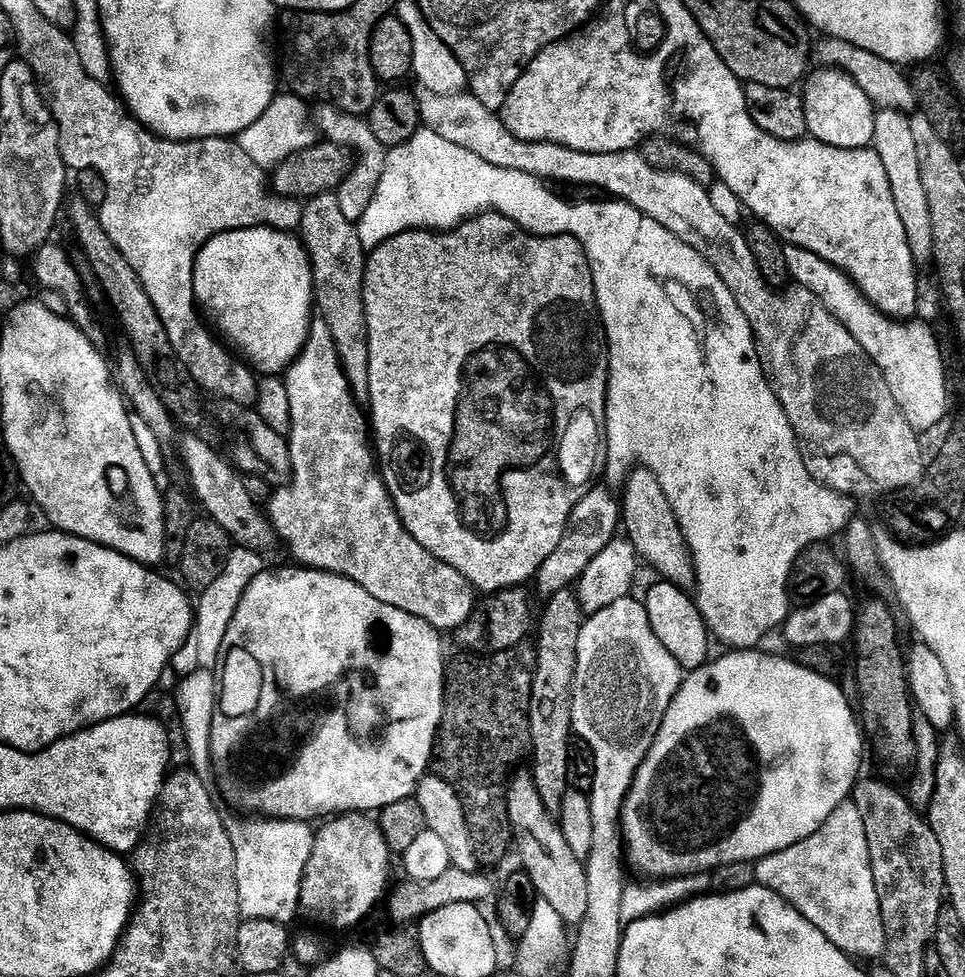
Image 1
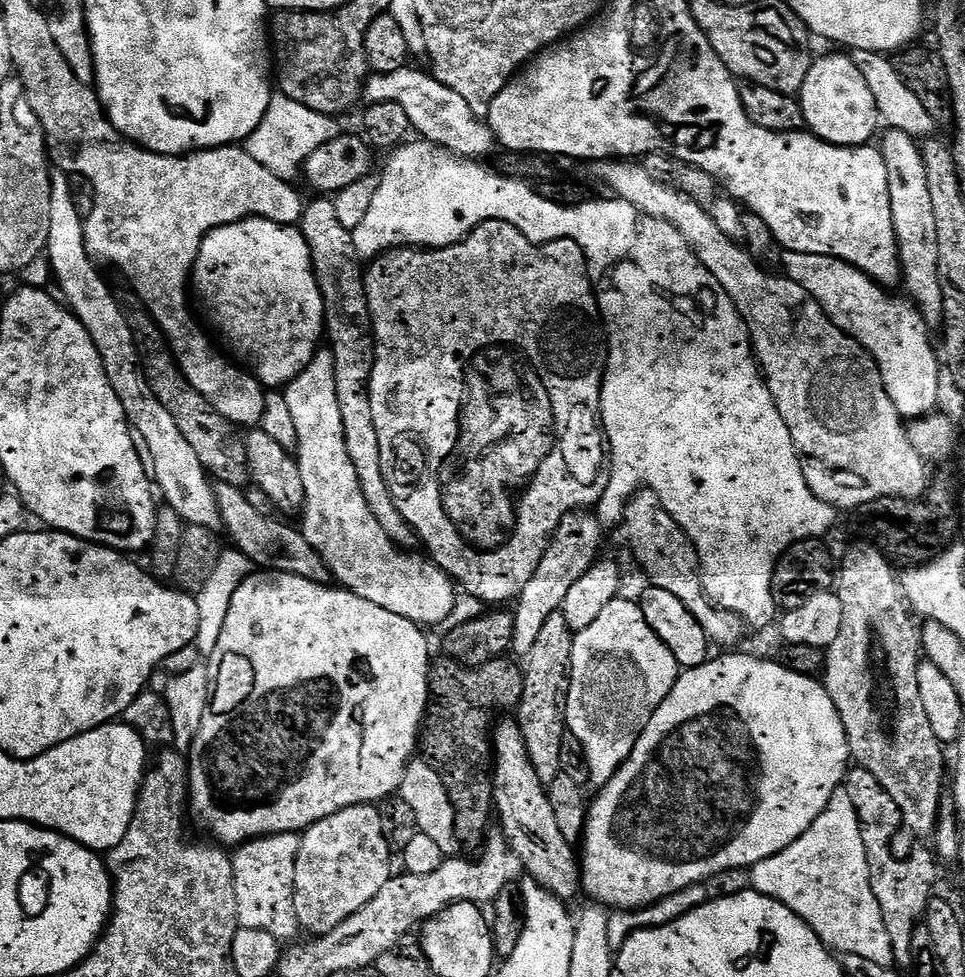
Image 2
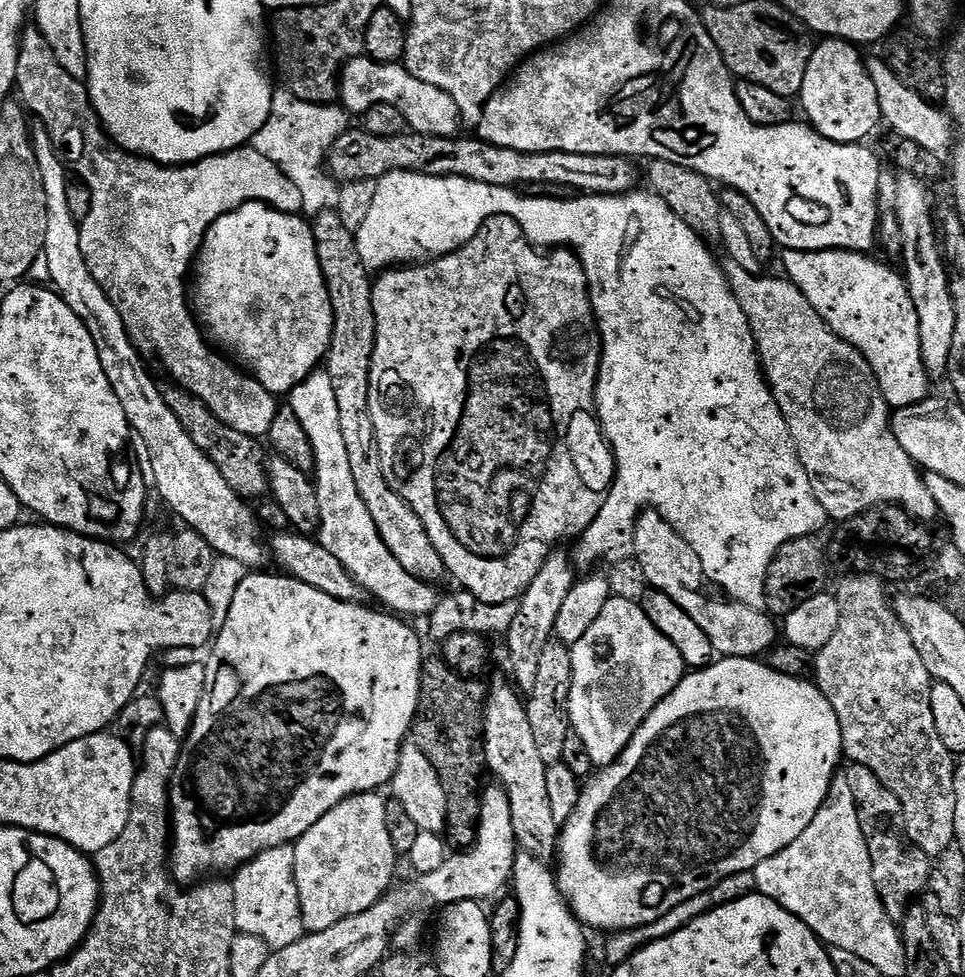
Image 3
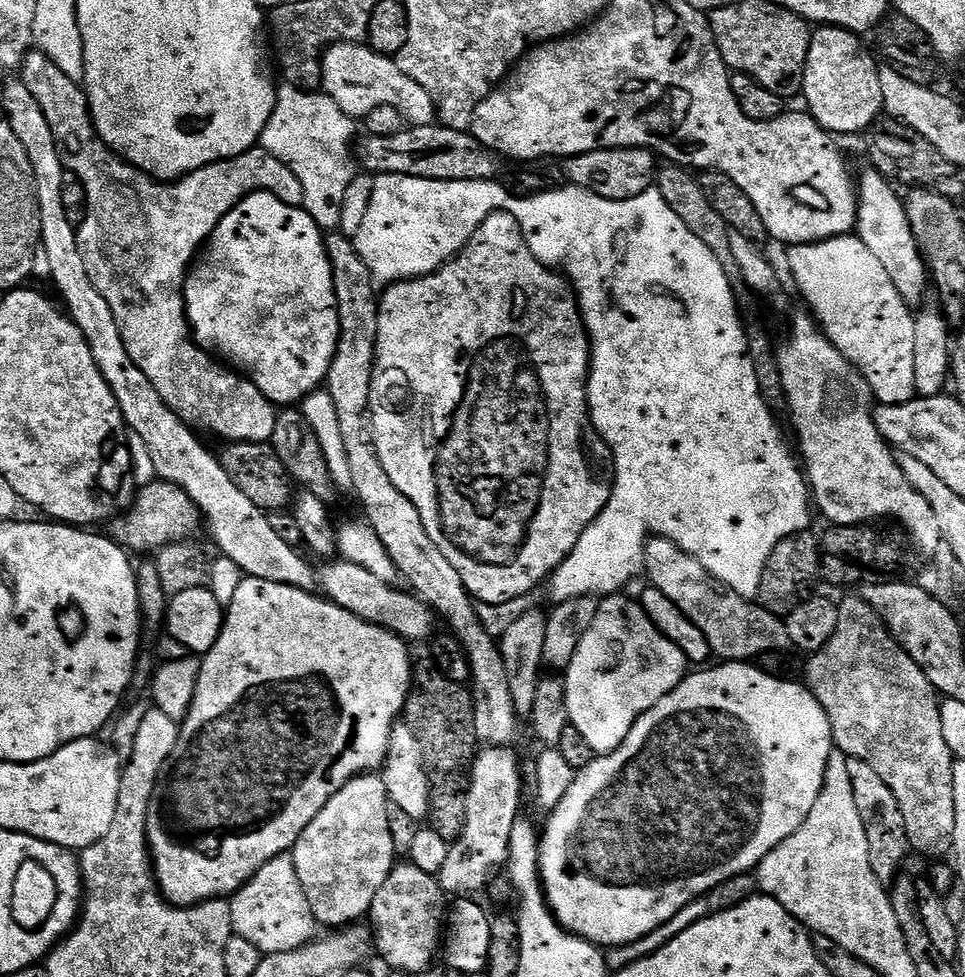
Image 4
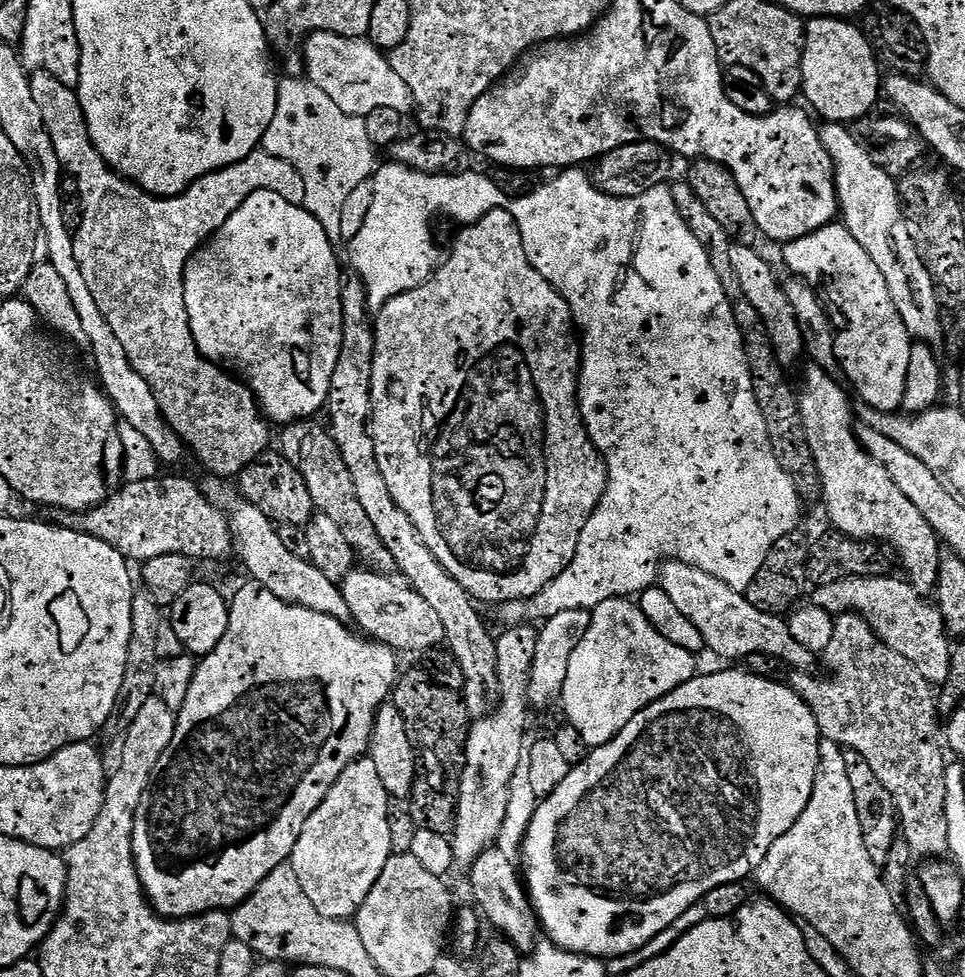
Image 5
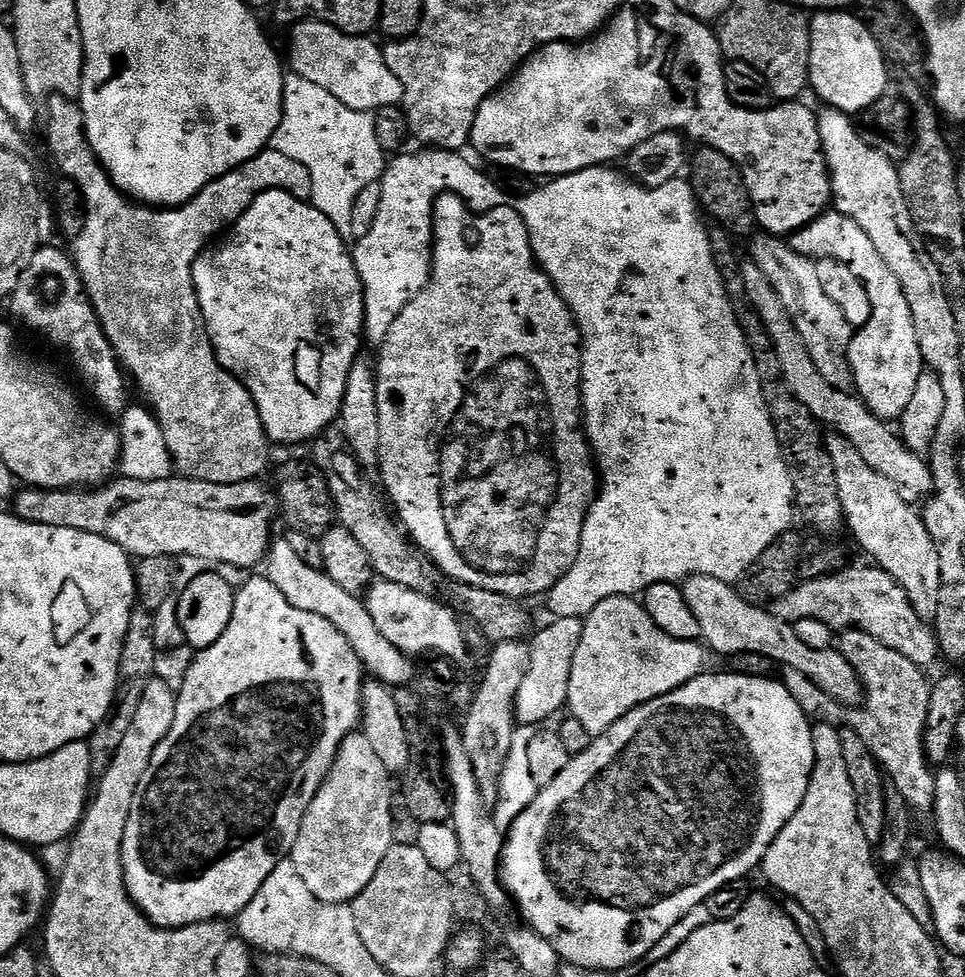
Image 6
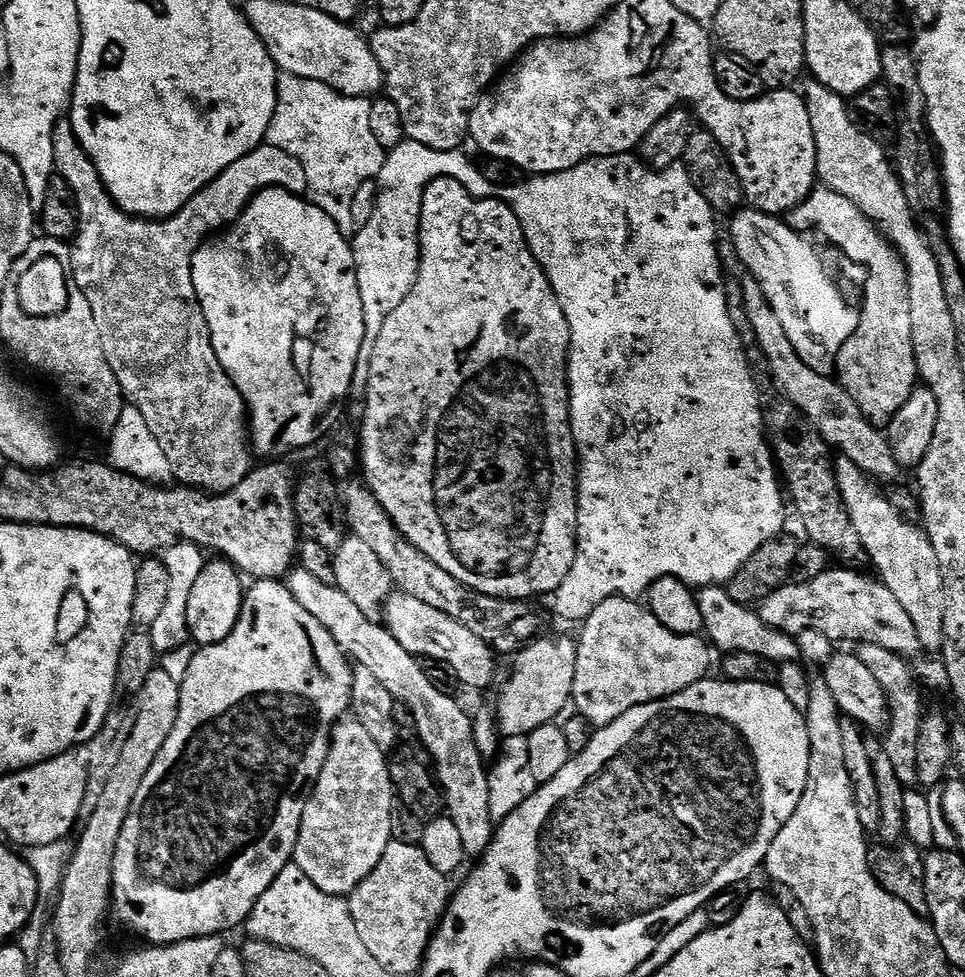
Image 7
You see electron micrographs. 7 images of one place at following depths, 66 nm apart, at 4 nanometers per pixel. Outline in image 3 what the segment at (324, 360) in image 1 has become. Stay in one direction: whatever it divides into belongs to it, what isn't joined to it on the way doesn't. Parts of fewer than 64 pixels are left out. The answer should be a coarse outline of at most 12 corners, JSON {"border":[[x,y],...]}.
{"border":[[326,370],[290,393],[314,450],[318,539],[385,609],[428,616],[431,583],[386,550],[350,471]]}

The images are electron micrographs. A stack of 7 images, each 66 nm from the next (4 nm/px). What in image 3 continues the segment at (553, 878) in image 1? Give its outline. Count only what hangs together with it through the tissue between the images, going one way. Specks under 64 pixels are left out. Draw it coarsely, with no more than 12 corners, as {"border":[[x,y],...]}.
{"border":[[486,688],[484,759],[508,792],[517,845],[557,855],[542,762],[521,693]]}

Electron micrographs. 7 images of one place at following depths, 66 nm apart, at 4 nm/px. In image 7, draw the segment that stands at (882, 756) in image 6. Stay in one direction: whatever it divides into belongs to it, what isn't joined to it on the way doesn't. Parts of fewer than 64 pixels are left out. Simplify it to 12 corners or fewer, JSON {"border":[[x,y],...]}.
{"border":[[861,643],[860,661],[888,702],[884,753],[916,784],[926,707],[905,657]]}

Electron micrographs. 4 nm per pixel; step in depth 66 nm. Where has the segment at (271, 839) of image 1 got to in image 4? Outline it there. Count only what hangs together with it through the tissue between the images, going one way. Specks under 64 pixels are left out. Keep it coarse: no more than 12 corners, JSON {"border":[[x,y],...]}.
{"border":[[291,855],[231,897],[233,933],[262,954],[317,939]]}

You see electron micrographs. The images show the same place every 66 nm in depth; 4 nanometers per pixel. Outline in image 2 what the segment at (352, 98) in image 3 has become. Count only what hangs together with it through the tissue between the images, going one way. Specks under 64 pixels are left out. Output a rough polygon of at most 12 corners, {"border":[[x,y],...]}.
{"border":[[413,66],[364,81],[368,104],[398,102],[412,132],[461,158],[497,151],[487,123]]}

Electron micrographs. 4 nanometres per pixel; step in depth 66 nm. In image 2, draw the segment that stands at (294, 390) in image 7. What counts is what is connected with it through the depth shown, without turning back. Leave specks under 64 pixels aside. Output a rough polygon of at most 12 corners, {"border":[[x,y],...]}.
{"border":[[249,216],[190,280],[223,347],[283,389],[326,332],[299,227]]}

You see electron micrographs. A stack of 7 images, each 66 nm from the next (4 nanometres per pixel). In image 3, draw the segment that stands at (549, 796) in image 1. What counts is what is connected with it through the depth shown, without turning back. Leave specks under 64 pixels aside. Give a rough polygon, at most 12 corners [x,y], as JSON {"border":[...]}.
{"border":[[553,638],[526,696],[542,762],[558,764],[570,731],[572,649]]}

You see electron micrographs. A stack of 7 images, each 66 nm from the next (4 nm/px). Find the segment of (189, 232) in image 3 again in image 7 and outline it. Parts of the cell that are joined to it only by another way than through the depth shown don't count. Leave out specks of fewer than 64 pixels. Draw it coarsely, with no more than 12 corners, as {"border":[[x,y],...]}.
{"border":[[72,121],[70,276],[125,401],[183,487],[254,467],[192,256],[262,190],[308,192],[265,142],[159,220],[112,201]]}

